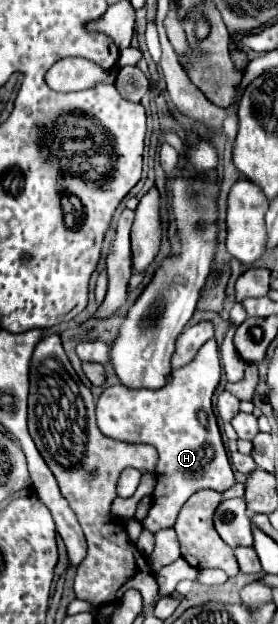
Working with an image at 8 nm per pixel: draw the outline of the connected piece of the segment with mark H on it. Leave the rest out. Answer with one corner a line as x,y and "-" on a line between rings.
211,339
199,349
191,363
173,371
173,379
167,387
157,391
129,391
121,385
115,385
107,387
97,401
97,427
103,435
123,443
147,443
157,449
157,485
151,495
151,509
141,521
141,525
151,533
173,527
181,507
195,491
215,489
223,493
235,485
235,477
211,407
211,397
219,385
219,377
219,349
215,339

